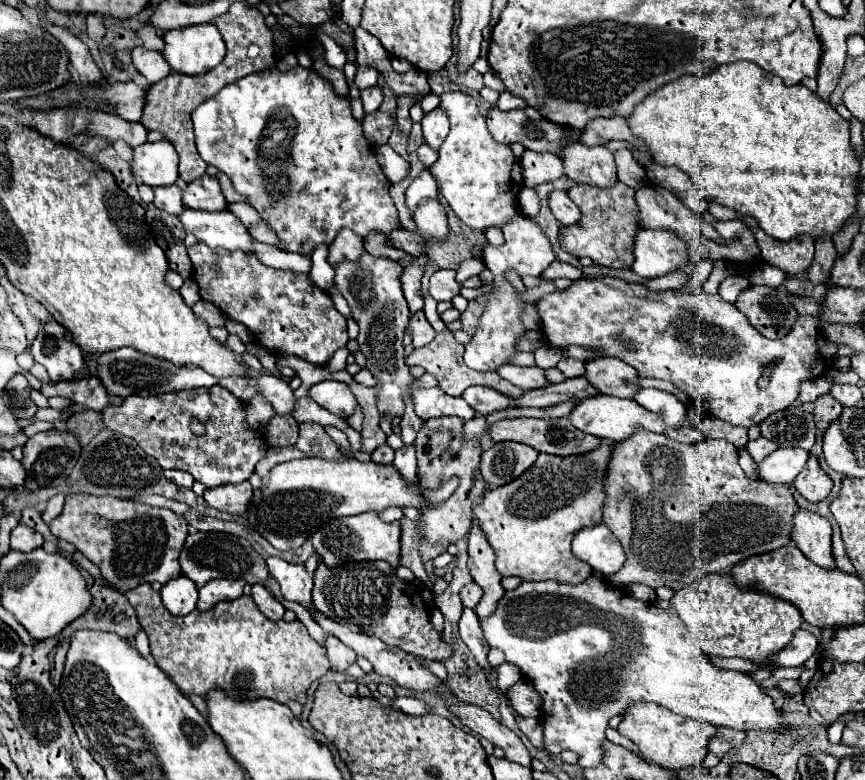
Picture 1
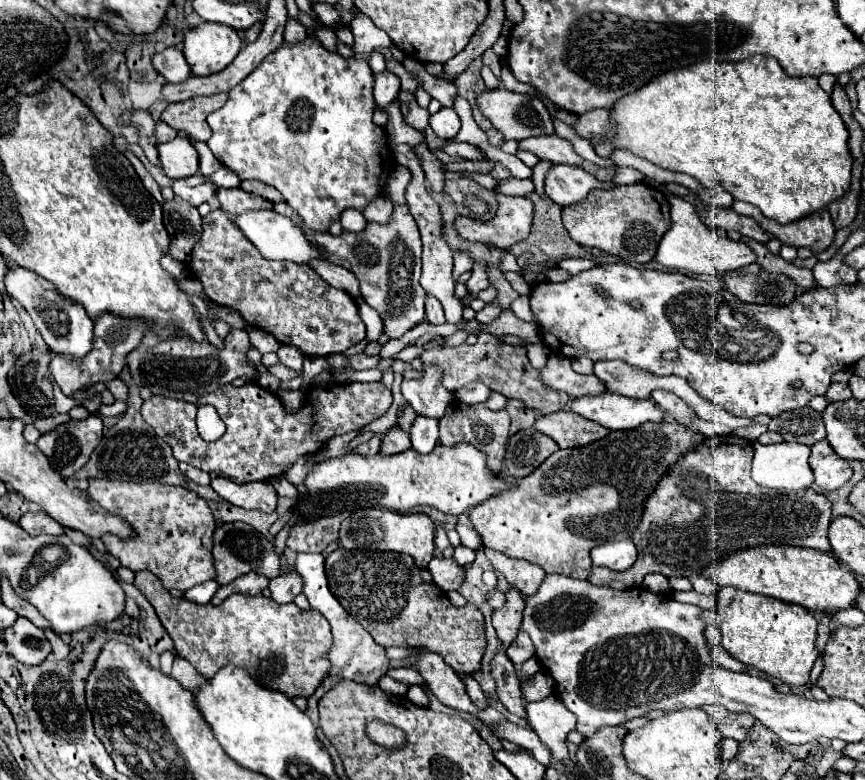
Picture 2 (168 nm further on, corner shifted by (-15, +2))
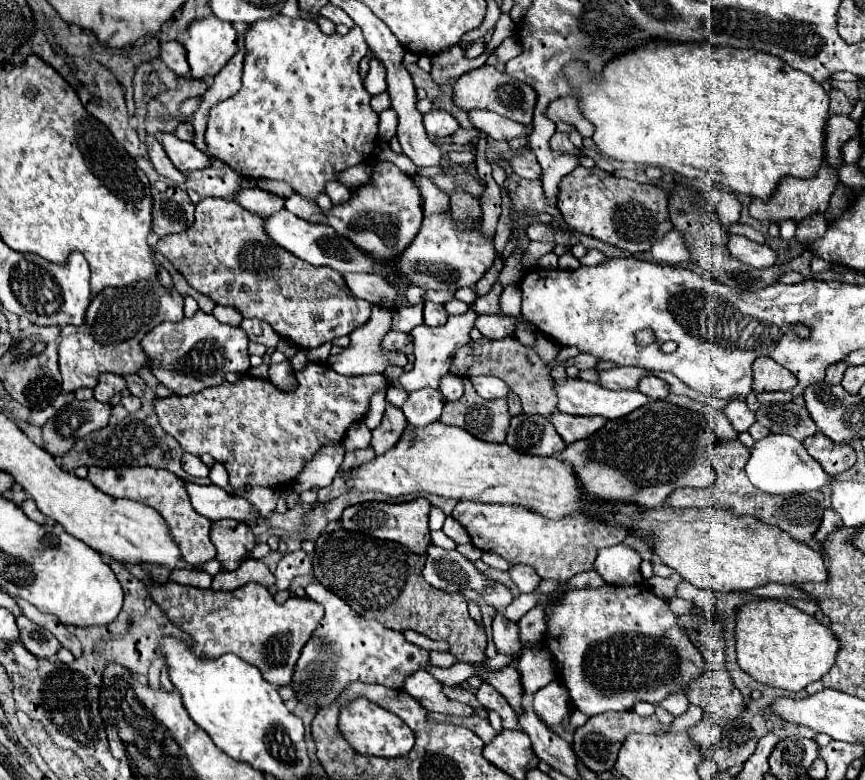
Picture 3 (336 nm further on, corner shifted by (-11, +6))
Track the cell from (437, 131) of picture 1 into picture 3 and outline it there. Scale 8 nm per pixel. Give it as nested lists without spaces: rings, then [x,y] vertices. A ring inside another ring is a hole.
[[[431,110],[423,116],[425,122],[425,130],[429,136],[451,136],[457,132],[459,122],[449,114],[449,112],[439,112],[439,110]]]

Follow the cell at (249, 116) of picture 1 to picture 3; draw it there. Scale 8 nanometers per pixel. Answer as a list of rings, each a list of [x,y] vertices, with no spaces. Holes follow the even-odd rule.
[[[277,14],[249,26],[245,48],[241,90],[209,110],[205,132],[207,154],[245,178],[283,180],[295,192],[315,200],[317,194],[325,192],[325,182],[335,180],[335,172],[369,160],[377,144],[379,114],[369,106],[371,96],[357,72],[361,58],[367,54],[361,28],[351,28],[347,36],[326,35],[311,20]]]

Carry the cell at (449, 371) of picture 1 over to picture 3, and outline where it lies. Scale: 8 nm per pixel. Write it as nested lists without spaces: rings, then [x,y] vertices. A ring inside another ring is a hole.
[[[481,338],[479,342],[469,342],[465,346],[461,346],[455,354],[455,360],[453,360],[453,366],[451,366],[451,374],[459,374],[459,376],[475,376],[475,374],[487,374],[487,376],[495,376],[495,378],[501,378],[519,398],[521,398],[521,406],[523,406],[523,412],[529,412],[529,414],[543,414],[543,416],[549,416],[555,412],[555,404],[557,404],[557,396],[555,396],[555,382],[551,380],[549,376],[549,368],[547,364],[531,350],[531,348],[525,348],[517,338],[505,338],[505,340],[487,340],[487,338]],[[483,352],[485,352],[485,362],[489,364],[487,368],[485,366],[479,366],[481,370],[473,372],[473,374],[465,374],[467,370],[475,370],[475,360],[483,358]]]

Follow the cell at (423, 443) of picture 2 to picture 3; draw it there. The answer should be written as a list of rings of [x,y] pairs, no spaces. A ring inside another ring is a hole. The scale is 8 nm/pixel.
[[[423,388],[419,392],[411,392],[409,398],[403,402],[401,410],[407,416],[409,424],[425,426],[433,420],[439,420],[443,410],[443,394],[435,388]]]

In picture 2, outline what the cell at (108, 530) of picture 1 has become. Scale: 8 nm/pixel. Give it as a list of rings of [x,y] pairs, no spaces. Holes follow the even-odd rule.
[[[89,480],[87,494],[113,516],[127,520],[135,532],[125,540],[115,534],[101,536],[103,544],[121,562],[121,566],[133,572],[151,570],[167,590],[187,590],[215,576],[211,562],[211,536],[215,530],[215,520],[207,502],[195,492],[157,482],[135,484],[121,480]]]

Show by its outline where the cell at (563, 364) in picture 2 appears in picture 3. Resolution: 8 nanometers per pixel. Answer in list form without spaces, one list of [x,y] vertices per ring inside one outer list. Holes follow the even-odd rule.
[[[625,366],[625,368],[603,370],[603,372],[599,372],[599,374],[601,374],[601,380],[599,380],[601,386],[611,388],[611,390],[623,390],[623,388],[637,388],[639,380],[641,380],[643,376],[647,376],[649,370]]]

